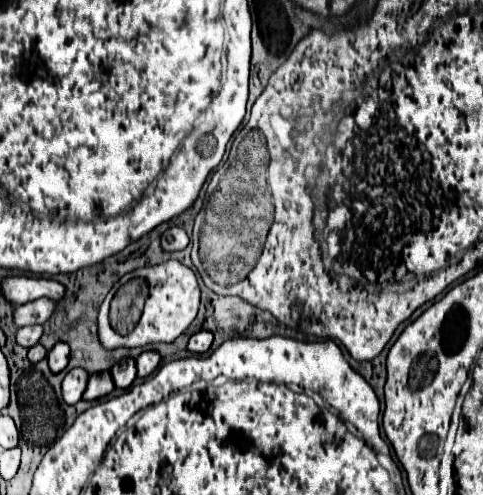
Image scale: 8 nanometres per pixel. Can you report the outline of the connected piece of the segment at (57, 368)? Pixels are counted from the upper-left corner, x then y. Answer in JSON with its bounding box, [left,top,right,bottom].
[48,343,70,373]

